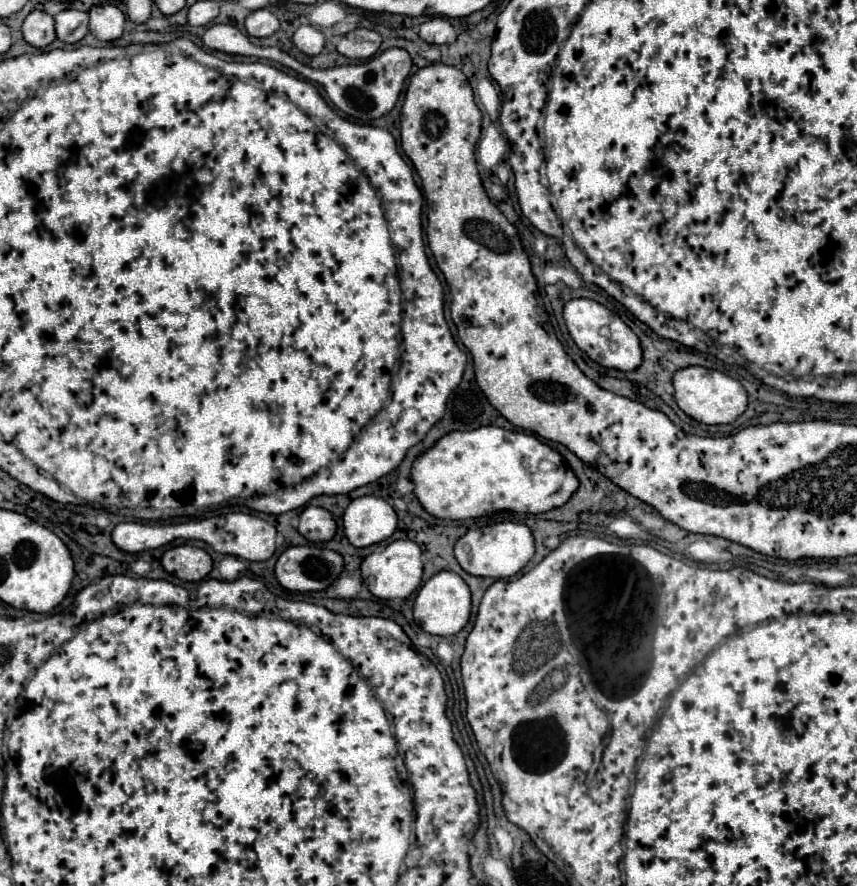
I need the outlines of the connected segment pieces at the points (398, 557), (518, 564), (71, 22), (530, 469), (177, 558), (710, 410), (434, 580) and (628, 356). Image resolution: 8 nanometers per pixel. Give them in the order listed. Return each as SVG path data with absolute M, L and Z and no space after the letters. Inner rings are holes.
M394 540L384 552L372 552L370 556L364 558L362 566L362 578L368 586L368 590L382 598L382 600L392 600L392 598L406 598L410 596L422 582L422 550L414 540Z
M498 522L492 526L468 530L454 548L458 564L474 576L492 576L508 578L520 572L534 556L534 536L526 524L518 522Z
M64 10L54 20L56 20L56 36L66 44L80 42L88 34L88 14L86 12Z
M498 426L442 436L414 460L410 480L424 510L450 520L480 518L500 510L540 514L564 506L578 488L578 478L556 450L532 434ZM542 462L550 462L552 470L542 470Z
M182 544L164 552L162 566L184 582L198 582L212 570L212 558L206 550Z
M690 366L690 368L678 370L674 376L674 390L676 390L674 392L676 404L690 418L694 418L702 424L710 424L710 426L732 424L748 408L748 394L738 380L734 380L718 370L708 370L702 366Z
M442 570L434 574L418 592L416 604L414 604L414 618L422 626L422 630L436 634L436 636L450 636L458 634L470 620L472 612L472 600L470 600L470 588L468 584L450 570Z
M586 298L570 300L564 306L564 320L566 320L566 328L568 328L570 336L574 338L574 342L578 344L578 348L584 350L600 366L616 368L622 372L632 372L642 364L642 348L640 348L638 336L620 320L620 316L616 312L608 310L606 306L602 306L594 300L586 300Z

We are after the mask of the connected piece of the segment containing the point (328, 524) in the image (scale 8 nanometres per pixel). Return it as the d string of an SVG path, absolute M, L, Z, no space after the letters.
M308 506L300 514L298 532L310 542L328 542L336 534L336 522L330 512L318 506Z

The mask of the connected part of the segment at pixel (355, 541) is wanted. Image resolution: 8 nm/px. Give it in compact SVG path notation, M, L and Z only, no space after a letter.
M362 496L348 504L344 512L344 532L352 546L364 548L378 544L396 530L394 508L376 496Z

